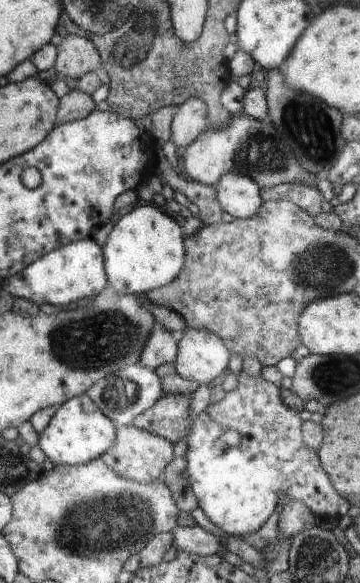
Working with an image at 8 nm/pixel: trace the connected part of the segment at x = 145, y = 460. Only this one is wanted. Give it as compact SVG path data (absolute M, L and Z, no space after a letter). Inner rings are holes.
M132 423L128 426L118 427L114 446L106 454L102 454L101 458L118 475L140 483L150 483L150 481L156 481L156 477L166 469L166 465L172 461L174 456L174 447L170 440L154 435L150 431L144 431Z

